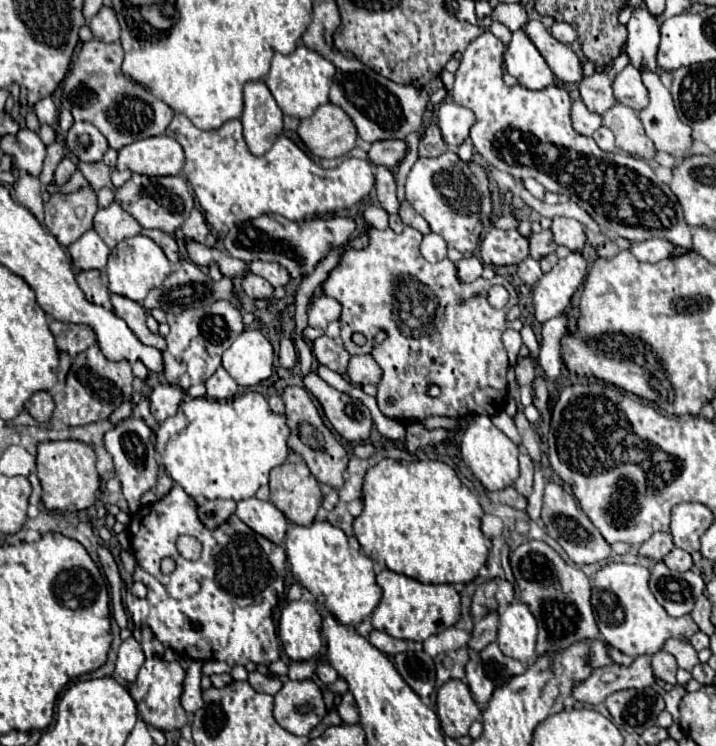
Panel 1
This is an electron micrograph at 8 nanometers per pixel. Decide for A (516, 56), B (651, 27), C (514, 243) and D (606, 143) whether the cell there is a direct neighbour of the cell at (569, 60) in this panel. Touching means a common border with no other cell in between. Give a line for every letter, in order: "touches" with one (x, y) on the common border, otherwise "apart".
A: touches (539, 52)
B: apart
C: apart
D: apart

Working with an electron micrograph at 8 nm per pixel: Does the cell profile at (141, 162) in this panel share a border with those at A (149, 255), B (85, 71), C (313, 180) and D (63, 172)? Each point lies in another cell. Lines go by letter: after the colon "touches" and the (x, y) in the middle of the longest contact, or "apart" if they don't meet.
A: apart
B: touches (140, 139)
C: touches (181, 147)
D: apart

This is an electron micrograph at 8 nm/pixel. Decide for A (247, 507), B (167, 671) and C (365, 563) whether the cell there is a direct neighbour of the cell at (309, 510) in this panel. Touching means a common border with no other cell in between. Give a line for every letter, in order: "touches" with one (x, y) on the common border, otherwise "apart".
A: touches (280, 510)
B: apart
C: touches (304, 525)

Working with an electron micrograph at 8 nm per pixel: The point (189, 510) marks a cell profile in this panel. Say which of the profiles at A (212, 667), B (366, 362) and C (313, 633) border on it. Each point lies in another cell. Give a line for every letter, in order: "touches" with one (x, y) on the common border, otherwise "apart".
A: touches (219, 660)
B: apart
C: touches (278, 637)

